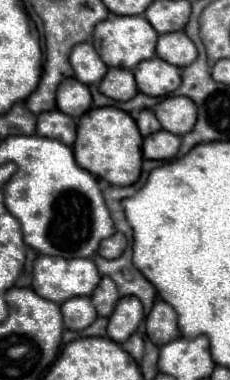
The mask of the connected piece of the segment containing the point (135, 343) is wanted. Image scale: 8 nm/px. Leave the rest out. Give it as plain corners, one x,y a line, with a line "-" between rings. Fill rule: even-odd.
132,334
132,336
122,344
122,348
124,348
128,354
132,354
136,362
140,362
140,360
142,360
142,354
144,354
144,340
142,340
138,334

